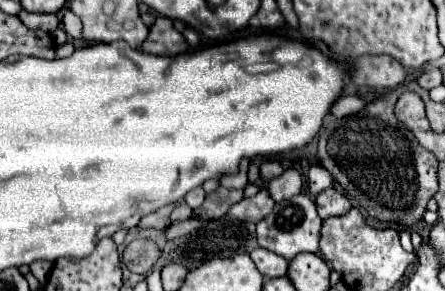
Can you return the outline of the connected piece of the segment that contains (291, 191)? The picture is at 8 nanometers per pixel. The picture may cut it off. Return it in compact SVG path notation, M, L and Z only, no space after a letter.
M287 169L279 177L267 181L267 191L269 191L271 199L277 203L301 193L301 187L303 187L303 179L301 179L299 171L295 171L295 169Z

